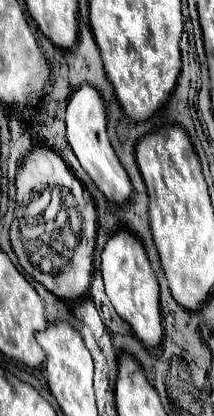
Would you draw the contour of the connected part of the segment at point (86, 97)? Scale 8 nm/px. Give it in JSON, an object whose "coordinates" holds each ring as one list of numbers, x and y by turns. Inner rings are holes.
{"coordinates":[[83,85,73,91,69,103,67,103,67,139,69,145,79,159,81,167,87,171,87,175,93,179,97,189,105,195,109,203,123,205,131,199,133,185,129,181,127,171,123,169,121,161,117,159,109,135,107,135,107,113,105,113,105,103,99,97,99,91,93,89,91,85]]}

